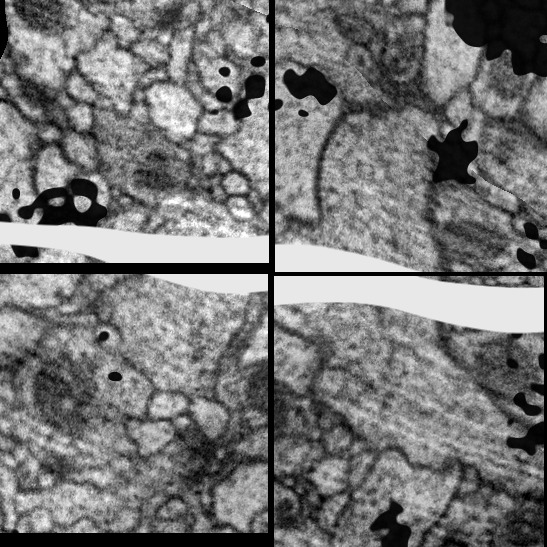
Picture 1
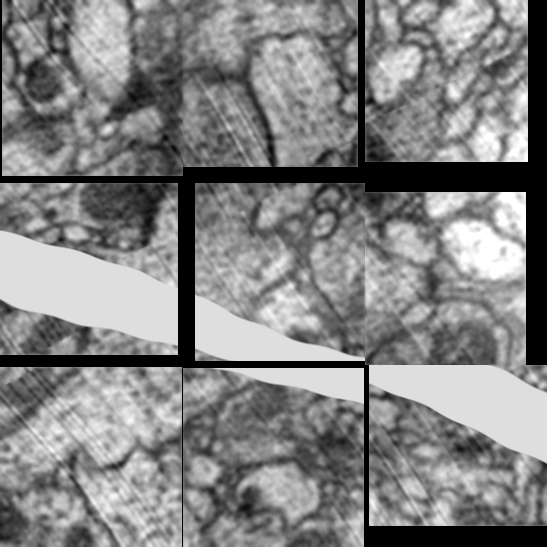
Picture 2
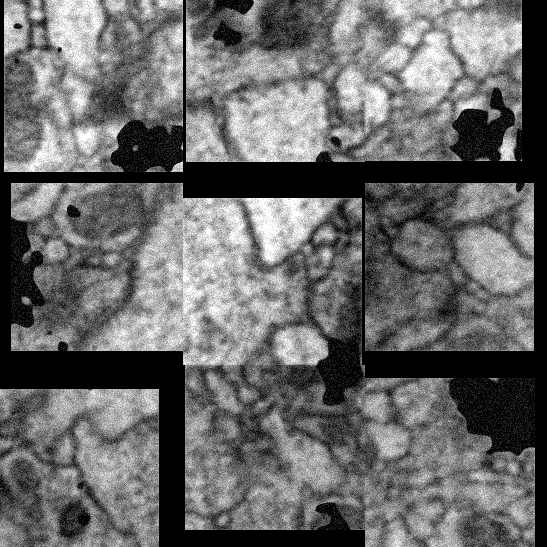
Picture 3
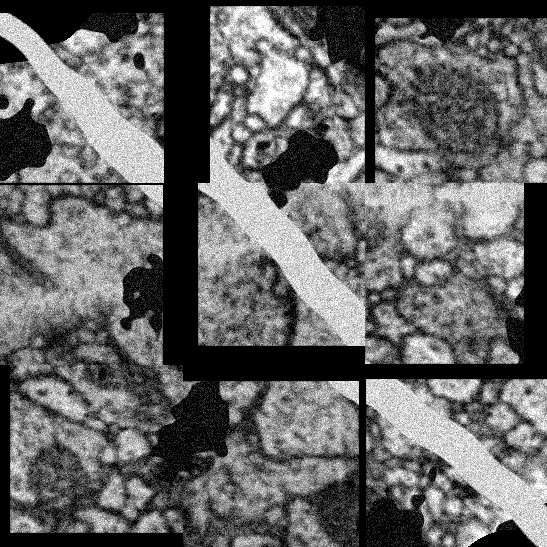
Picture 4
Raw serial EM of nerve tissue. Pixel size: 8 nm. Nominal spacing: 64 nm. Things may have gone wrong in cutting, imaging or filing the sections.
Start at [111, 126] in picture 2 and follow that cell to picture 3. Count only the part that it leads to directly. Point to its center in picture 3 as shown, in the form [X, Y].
[87, 137]

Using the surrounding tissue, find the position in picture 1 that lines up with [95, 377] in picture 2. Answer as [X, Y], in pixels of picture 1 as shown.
[433, 369]

